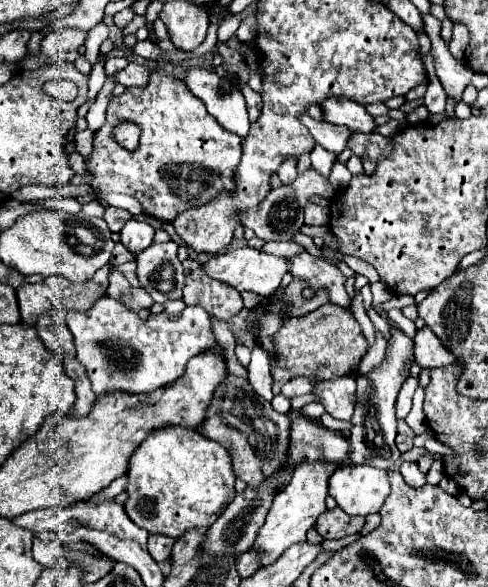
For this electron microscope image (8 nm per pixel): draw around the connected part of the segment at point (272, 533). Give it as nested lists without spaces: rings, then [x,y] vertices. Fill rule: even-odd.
[[[302,463],[294,471],[292,481],[286,485],[286,489],[274,497],[274,503],[266,515],[266,523],[260,527],[260,533],[252,545],[252,549],[260,557],[262,567],[276,561],[290,545],[306,541],[306,531],[316,523],[318,515],[326,511],[324,499],[328,495],[328,479],[334,471],[336,467],[330,463]]]

